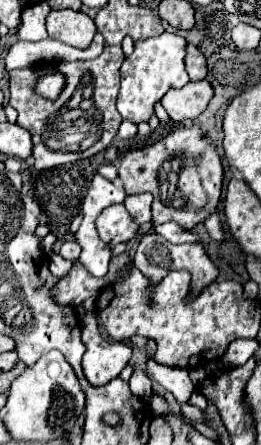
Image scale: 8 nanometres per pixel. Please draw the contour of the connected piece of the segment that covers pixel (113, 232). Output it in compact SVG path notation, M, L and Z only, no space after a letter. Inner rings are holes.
M124 205L106 207L96 219L96 231L106 245L116 245L120 241L128 241L138 233L138 225L130 219Z

